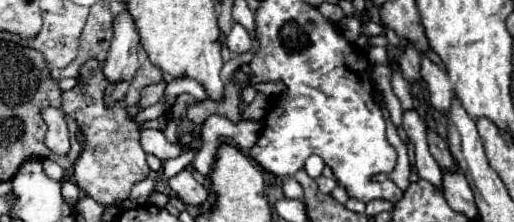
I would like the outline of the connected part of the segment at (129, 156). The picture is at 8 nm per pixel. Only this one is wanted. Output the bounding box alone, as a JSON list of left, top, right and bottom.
[63,60,149,206]

